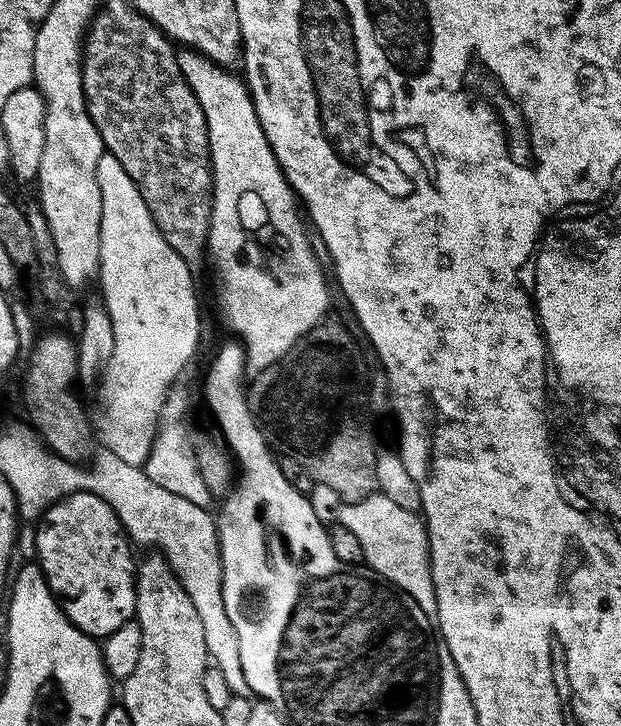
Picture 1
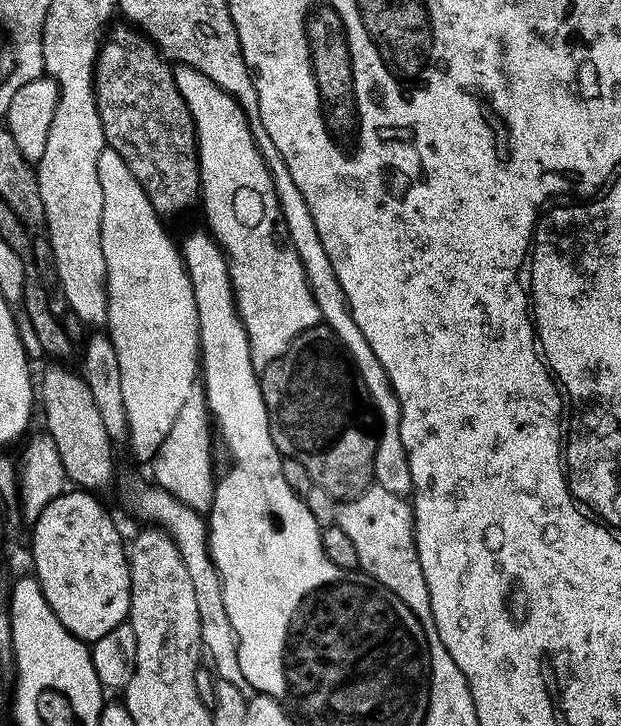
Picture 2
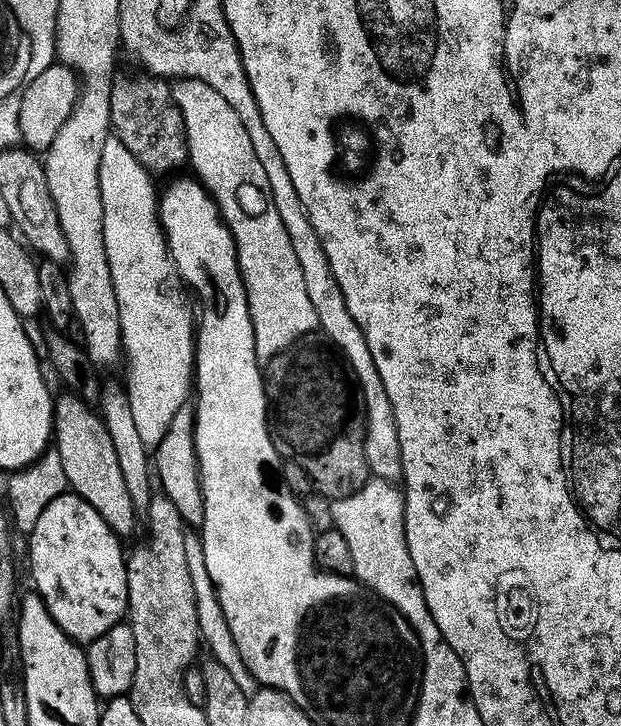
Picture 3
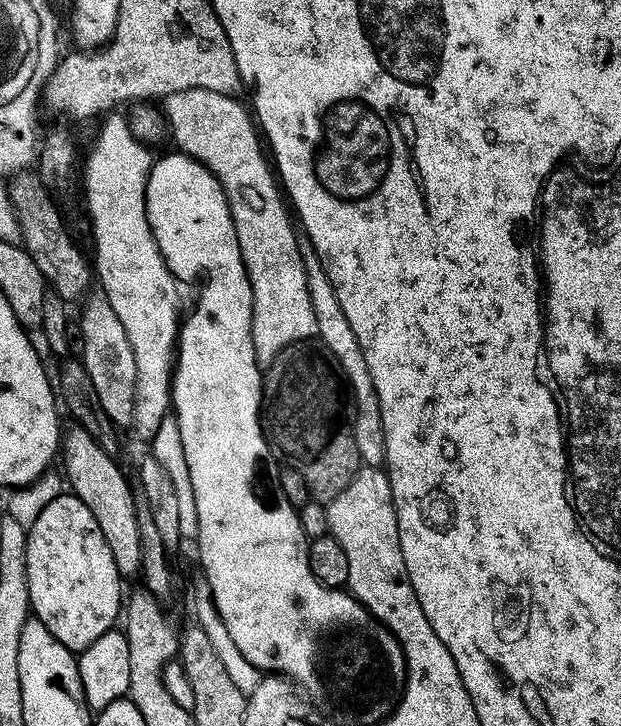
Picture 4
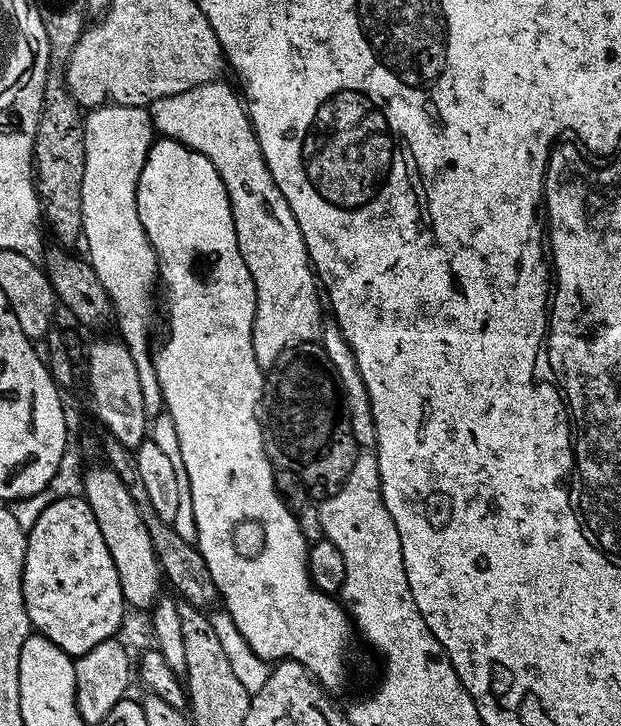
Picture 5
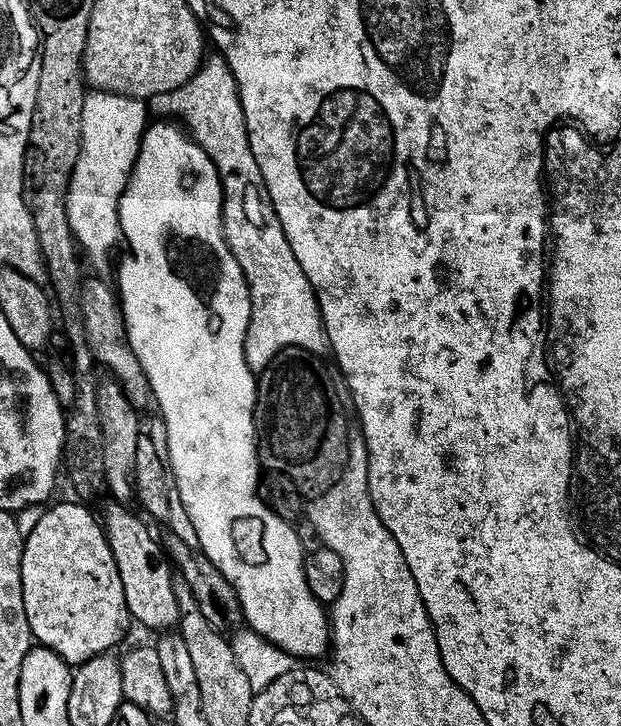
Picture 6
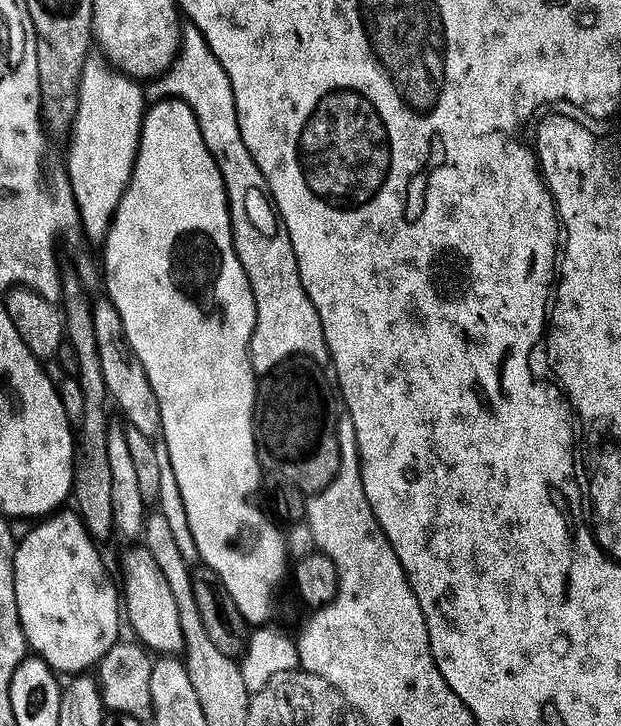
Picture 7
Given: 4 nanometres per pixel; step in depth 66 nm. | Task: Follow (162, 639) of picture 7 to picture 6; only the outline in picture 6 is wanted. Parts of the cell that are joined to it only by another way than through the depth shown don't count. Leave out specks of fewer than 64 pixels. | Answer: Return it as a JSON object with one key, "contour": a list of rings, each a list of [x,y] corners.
{"contour":[[[111,502],[102,512],[102,527],[104,536],[110,546],[110,554],[114,554],[114,566],[118,566],[118,578],[122,578],[122,594],[126,594],[126,606],[128,607],[129,617],[136,620],[144,628],[156,628],[155,630],[172,630],[177,627],[180,618],[180,607],[174,598],[174,586],[172,578],[173,569],[166,559],[164,552],[157,537],[148,533],[148,528],[135,516],[134,513],[120,502]]]}

